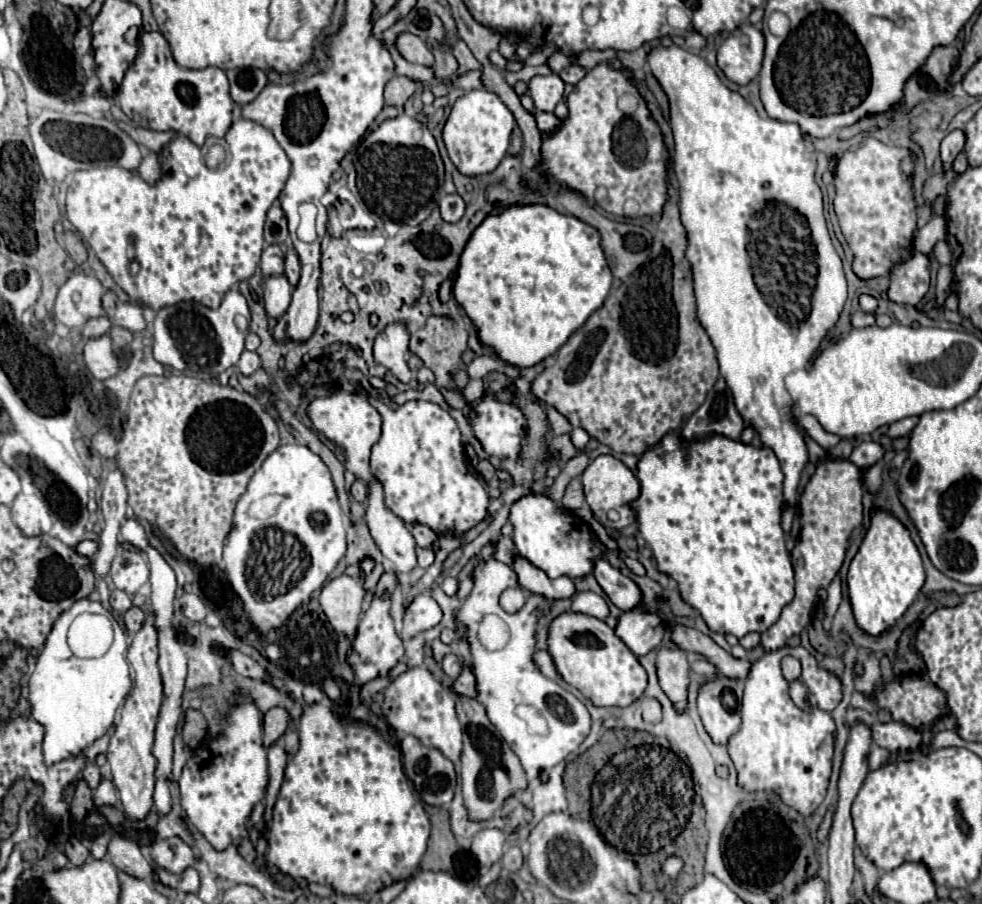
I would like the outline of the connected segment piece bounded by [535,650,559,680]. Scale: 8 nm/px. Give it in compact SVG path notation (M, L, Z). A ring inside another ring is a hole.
M539 650L537 654L535 654L535 662L537 662L537 666L541 668L541 672L547 676L547 678L551 678L551 680L557 680L557 668L555 668L555 664L553 664L553 658L551 658L551 654L549 652L545 652L545 650Z

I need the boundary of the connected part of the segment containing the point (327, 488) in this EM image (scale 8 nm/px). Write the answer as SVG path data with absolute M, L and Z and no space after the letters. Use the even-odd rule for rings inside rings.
M283 444L271 452L261 468L251 476L247 492L235 506L235 522L225 540L223 562L225 574L243 600L243 608L251 624L267 634L279 628L303 600L323 586L329 572L345 556L345 518L337 500L329 468L323 460L303 444Z

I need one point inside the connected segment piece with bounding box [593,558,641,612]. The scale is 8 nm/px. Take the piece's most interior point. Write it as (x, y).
(622, 591)

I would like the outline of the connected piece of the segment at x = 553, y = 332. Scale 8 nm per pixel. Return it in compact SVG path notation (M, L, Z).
M543 204L509 206L497 216L487 216L473 232L461 256L453 296L471 318L483 346L493 348L495 356L511 366L529 368L551 358L559 346L603 306L611 282L613 274L603 256L599 232L593 226Z

